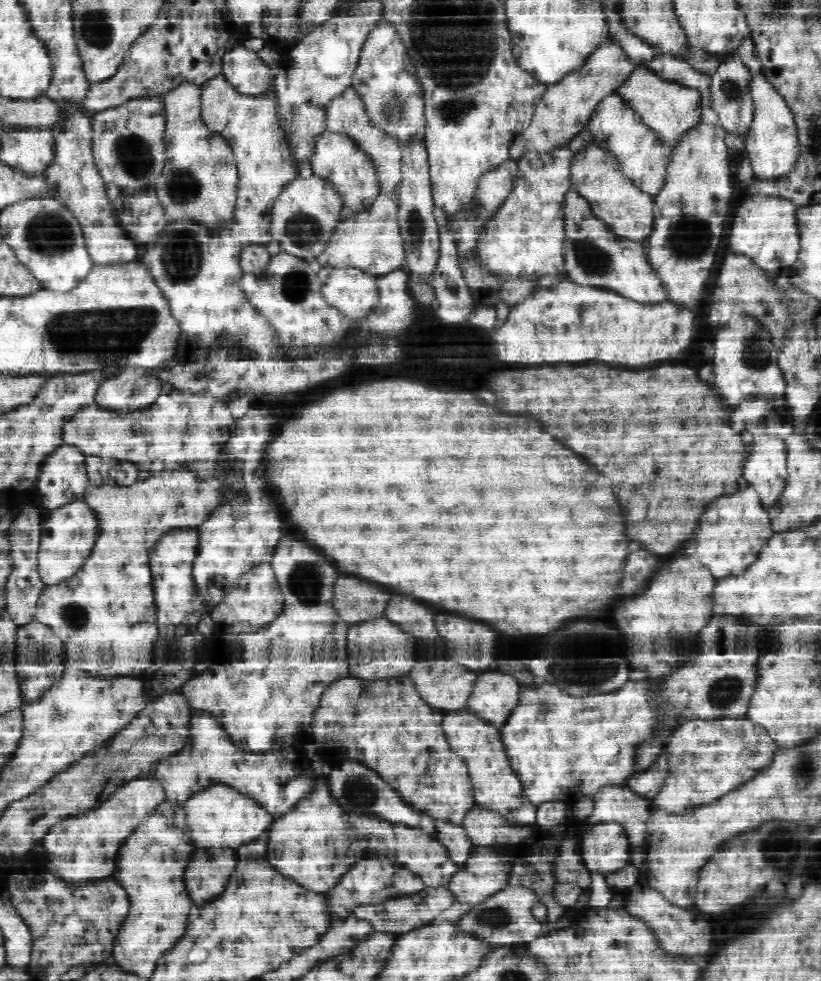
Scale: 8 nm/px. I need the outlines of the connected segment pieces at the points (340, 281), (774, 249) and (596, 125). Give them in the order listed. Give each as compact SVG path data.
M323 268L317 274L319 290L345 320L364 321L380 302L376 276L354 268Z
M764 196L748 198L736 210L730 220L730 246L732 252L748 256L758 266L777 278L796 262L799 252L799 235L796 226L795 209L798 206L790 200Z
M617 90L603 96L596 104L594 112L590 114L583 130L592 136L590 144L602 147L614 155L620 170L631 178L640 190L652 195L658 194L664 184L668 160L673 149L661 141L659 132L642 122L641 113L629 104L621 92Z

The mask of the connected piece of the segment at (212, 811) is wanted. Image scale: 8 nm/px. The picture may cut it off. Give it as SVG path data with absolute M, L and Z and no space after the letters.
M214 782L212 785L206 786L185 800L182 805L190 838L194 842L194 846L198 846L198 848L232 846L237 849L240 844L251 842L260 834L268 832L275 821L275 818L268 814L263 806L256 804L254 799L244 796L236 788L222 782Z

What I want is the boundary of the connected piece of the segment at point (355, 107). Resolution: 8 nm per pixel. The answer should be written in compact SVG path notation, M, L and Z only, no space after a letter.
M348 87L326 104L326 116L323 117L323 126L326 131L340 133L351 138L374 163L379 194L396 196L401 178L401 148L398 146L398 142L395 142L390 136L384 135L382 131L370 126L370 121L366 118L364 103L354 90Z

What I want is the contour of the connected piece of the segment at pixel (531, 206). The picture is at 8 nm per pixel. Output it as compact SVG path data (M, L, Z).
M566 146L547 152L524 152L517 159L518 174L510 194L483 220L475 243L459 254L458 267L462 272L476 267L478 272L488 273L502 284L509 280L531 282L542 272L564 272L561 205L566 190L572 187L569 179L572 154Z

